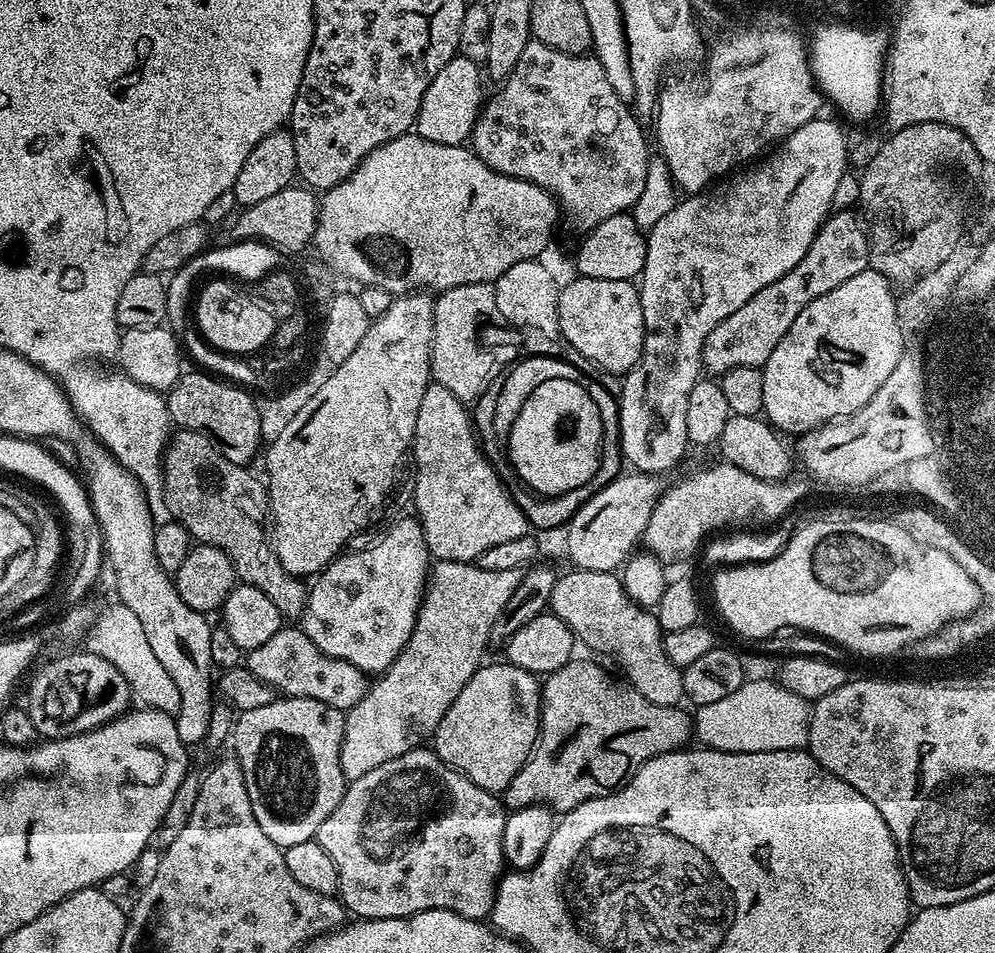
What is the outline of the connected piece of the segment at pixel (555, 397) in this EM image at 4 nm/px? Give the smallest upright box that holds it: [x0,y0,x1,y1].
[507,378,602,498]

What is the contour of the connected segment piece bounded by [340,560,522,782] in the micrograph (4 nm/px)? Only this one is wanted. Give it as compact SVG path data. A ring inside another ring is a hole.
M437 560L431 565L424 600L406 646L377 679L380 681L377 684L375 681L363 698L347 709L340 751L345 781L362 778L362 774L370 774L374 766L382 766L382 762L390 762L390 758L398 758L412 748L421 747L427 741L424 739L435 733L454 698L462 694L462 686L466 686L481 668L484 651L490 648L494 622L498 622L498 614L506 610L506 602L510 602L514 590L518 590L521 577L521 570L482 570L479 563L463 560Z

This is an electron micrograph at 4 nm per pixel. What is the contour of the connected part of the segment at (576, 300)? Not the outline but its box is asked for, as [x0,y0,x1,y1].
[558,275,644,374]

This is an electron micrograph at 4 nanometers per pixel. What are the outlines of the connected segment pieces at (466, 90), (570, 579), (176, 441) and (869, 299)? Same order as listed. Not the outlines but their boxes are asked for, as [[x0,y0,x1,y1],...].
[[414,54,482,145],[550,568,685,707],[162,430,308,621],[762,268,906,434]]

